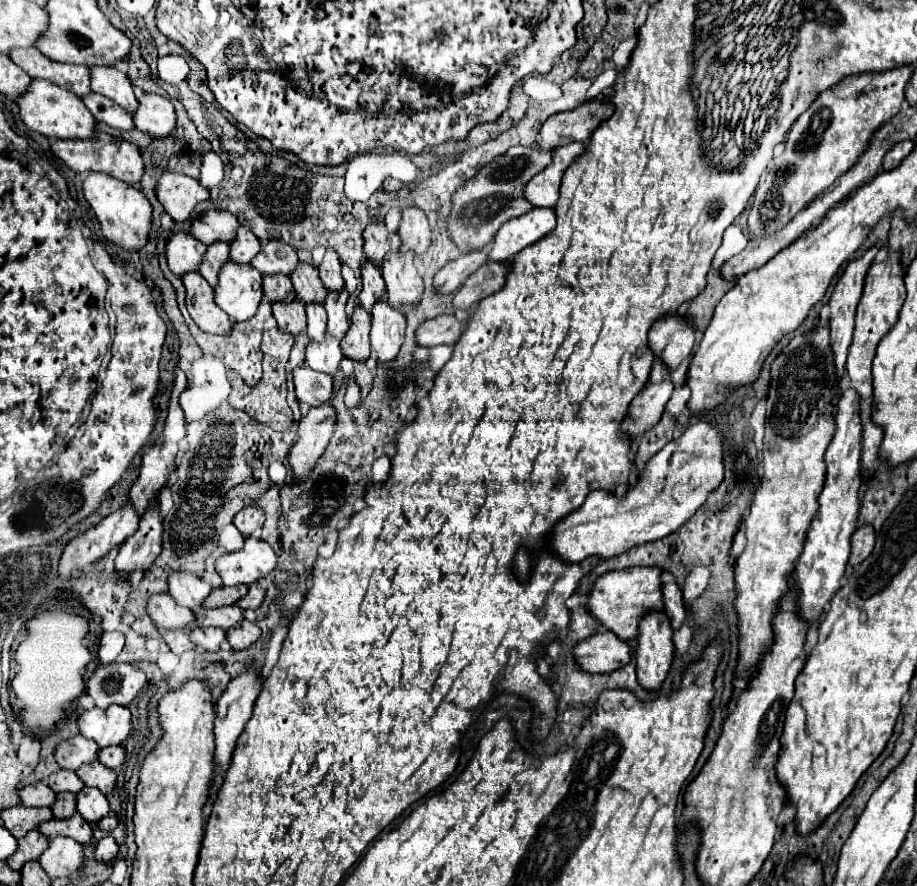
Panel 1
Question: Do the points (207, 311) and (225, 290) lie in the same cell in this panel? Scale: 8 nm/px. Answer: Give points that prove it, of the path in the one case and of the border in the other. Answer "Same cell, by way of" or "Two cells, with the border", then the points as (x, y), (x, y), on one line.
Two cells, with the border (213, 288), (214, 301), (216, 302), (216, 305), (220, 307), (222, 311), (225, 311), (225, 314), (228, 314), (228, 317), (233, 322)

